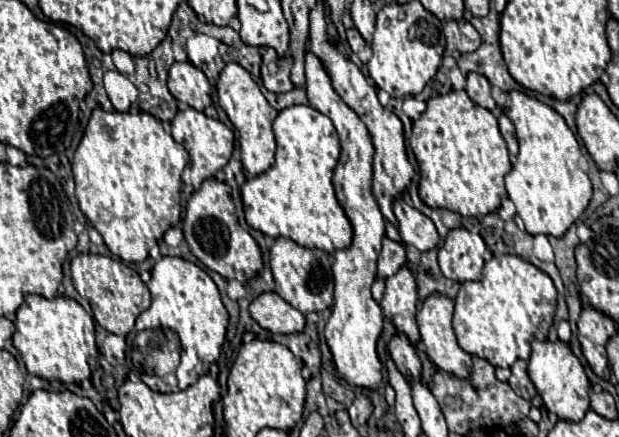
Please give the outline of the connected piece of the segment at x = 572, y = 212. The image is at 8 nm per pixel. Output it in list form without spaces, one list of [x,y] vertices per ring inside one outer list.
[[[517,90],[505,94],[507,100],[503,110],[513,122],[519,142],[519,154],[513,162],[513,170],[505,176],[507,194],[517,206],[517,216],[523,220],[529,234],[563,236],[565,230],[583,214],[593,194],[591,180],[579,166],[579,142],[565,118],[551,106]]]

